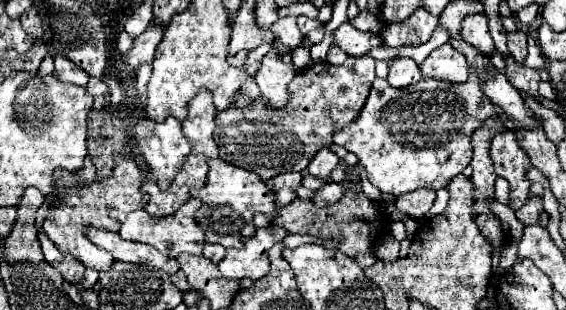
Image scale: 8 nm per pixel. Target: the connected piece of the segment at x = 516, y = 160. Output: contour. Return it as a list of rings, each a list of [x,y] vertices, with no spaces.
[[[513,131],[497,133],[497,137],[493,137],[493,141],[489,143],[489,155],[495,173],[509,181],[509,209],[517,211],[531,197],[531,181],[527,179],[527,171],[531,167],[529,155],[523,151]]]

